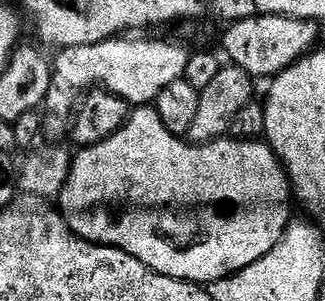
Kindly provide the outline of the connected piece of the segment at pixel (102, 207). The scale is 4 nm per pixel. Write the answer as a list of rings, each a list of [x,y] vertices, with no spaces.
[[[145,104],[130,113],[123,128],[119,128],[119,132],[115,132],[99,144],[78,149],[76,152],[78,154],[72,155],[69,163],[69,175],[59,195],[59,209],[65,222],[73,229],[73,233],[78,234],[81,238],[86,238],[88,242],[97,242],[101,246],[113,246],[116,250],[127,252],[131,256],[135,256],[135,260],[147,264],[147,268],[154,270],[157,274],[198,284],[208,284],[220,278],[226,278],[229,274],[247,268],[247,264],[255,264],[255,260],[267,256],[267,252],[271,252],[271,248],[275,248],[275,244],[279,244],[283,232],[289,227],[291,221],[289,176],[277,153],[264,141],[242,140],[226,136],[218,138],[216,142],[194,144],[184,137],[167,132],[167,128],[163,128],[163,120],[159,120],[157,109],[152,105]]]

